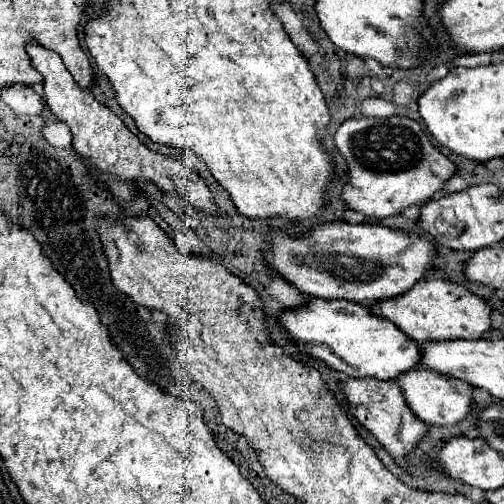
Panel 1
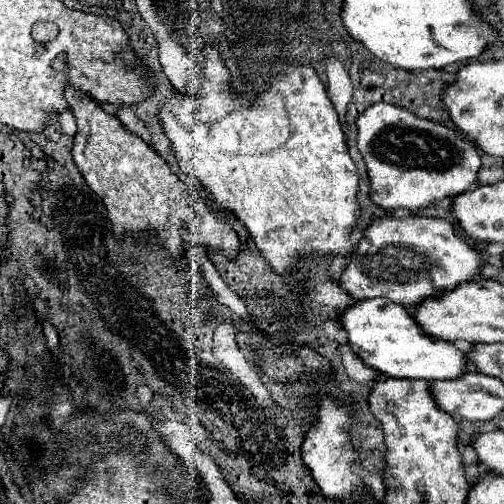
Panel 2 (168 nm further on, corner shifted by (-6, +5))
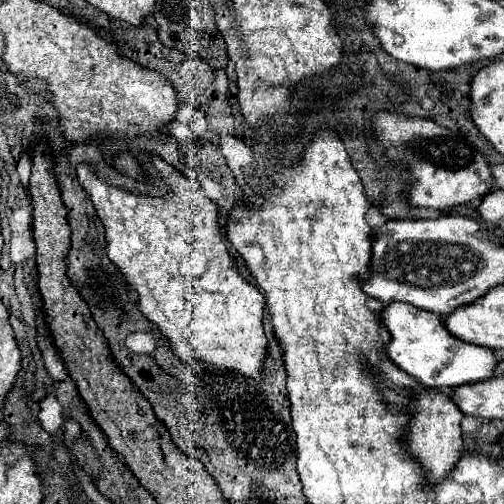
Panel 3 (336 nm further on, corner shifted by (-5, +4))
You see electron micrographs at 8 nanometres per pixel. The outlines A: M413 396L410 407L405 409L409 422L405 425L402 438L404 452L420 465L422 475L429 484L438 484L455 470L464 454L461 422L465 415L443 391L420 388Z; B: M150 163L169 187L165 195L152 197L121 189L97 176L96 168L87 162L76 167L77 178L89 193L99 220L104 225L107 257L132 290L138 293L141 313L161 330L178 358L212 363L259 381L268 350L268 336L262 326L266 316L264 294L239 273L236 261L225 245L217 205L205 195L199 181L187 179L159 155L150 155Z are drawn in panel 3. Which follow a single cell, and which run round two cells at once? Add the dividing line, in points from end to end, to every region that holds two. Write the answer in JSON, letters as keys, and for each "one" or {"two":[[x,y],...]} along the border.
{"A":"one","B":"one"}

